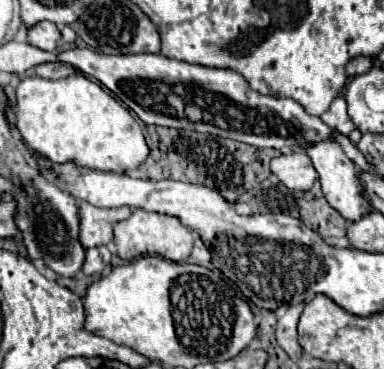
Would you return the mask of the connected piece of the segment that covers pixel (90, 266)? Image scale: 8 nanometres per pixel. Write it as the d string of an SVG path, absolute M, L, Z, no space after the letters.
M98 248L86 250L86 262L84 262L82 272L84 274L100 274L102 270L104 270L104 260L100 256L100 250Z

